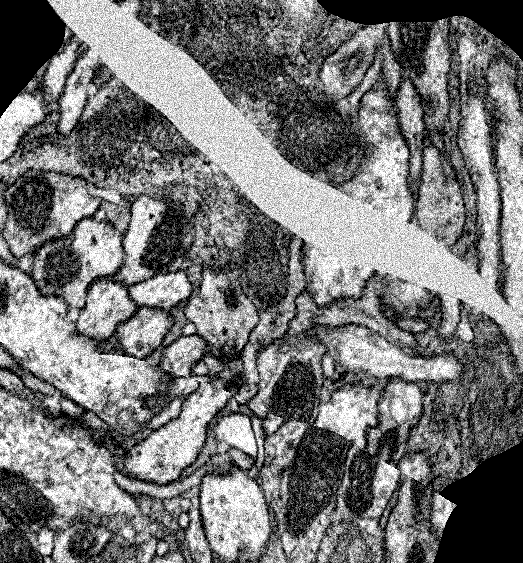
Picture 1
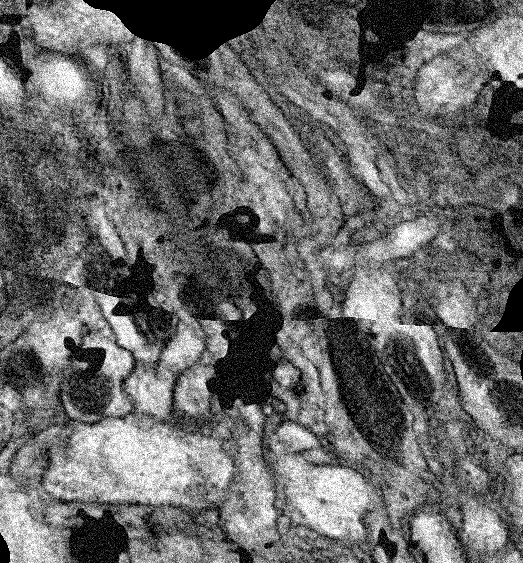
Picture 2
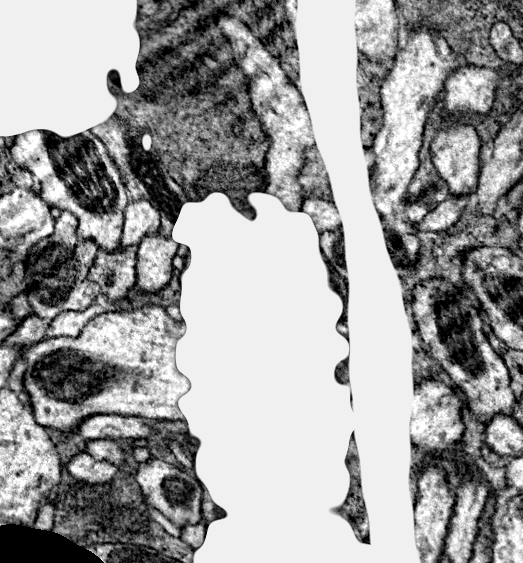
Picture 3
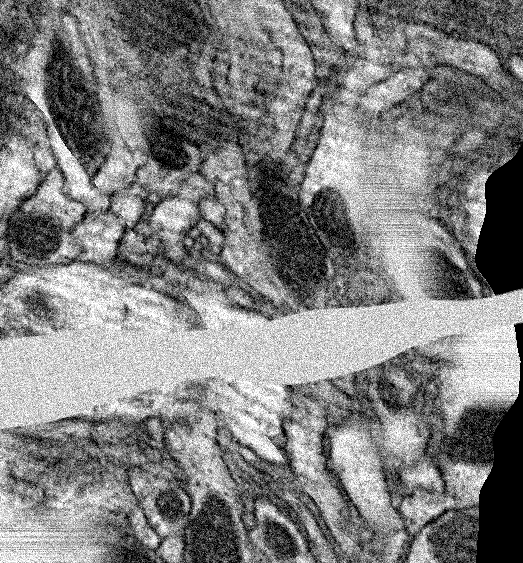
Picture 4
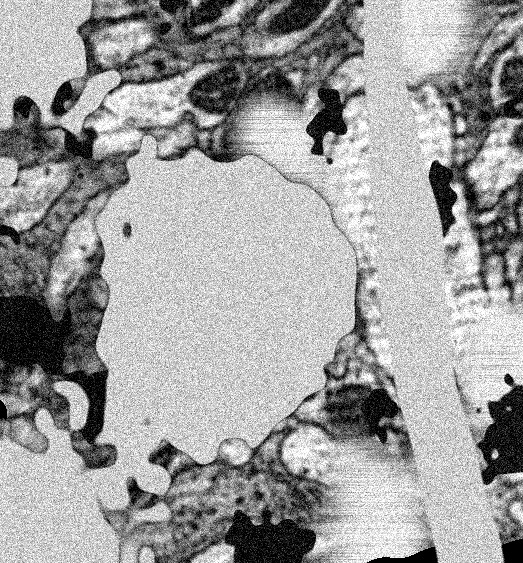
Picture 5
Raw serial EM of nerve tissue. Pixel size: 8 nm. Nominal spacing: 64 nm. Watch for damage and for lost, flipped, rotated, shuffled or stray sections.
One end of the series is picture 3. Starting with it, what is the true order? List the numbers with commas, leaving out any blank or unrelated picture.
3, 5, 4, 2, 1

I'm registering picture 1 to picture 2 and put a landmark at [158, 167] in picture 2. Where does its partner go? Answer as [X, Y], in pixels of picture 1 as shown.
[317, 122]

